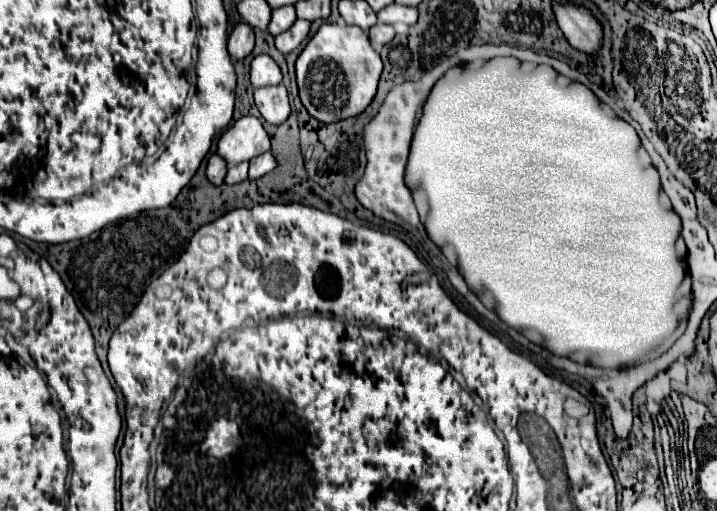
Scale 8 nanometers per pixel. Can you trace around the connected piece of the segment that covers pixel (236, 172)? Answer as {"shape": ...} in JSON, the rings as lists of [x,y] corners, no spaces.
{"shape":[[[241,162],[237,166],[231,166],[229,172],[227,172],[225,182],[227,184],[239,184],[239,182],[247,180],[247,170],[249,170],[249,162]]]}

